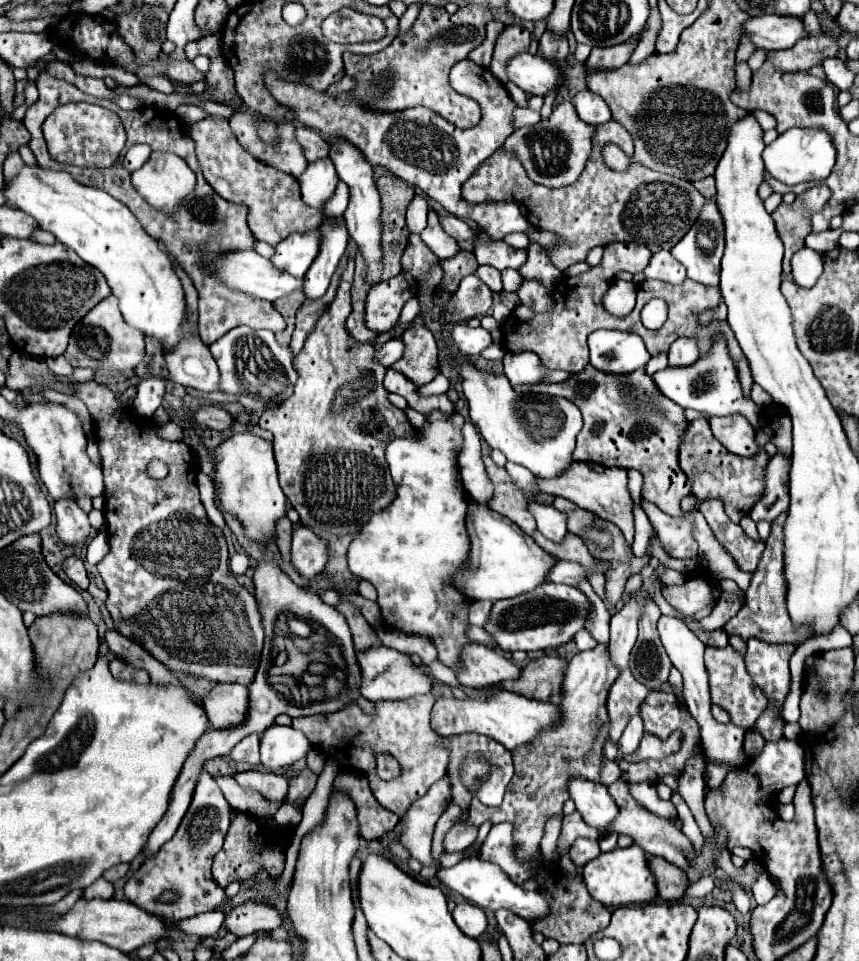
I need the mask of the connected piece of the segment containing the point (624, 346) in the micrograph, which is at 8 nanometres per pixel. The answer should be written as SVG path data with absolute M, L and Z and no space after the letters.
M619 330L593 332L589 352L591 364L597 366L597 370L613 374L629 374L637 368L643 368L651 358L637 334Z

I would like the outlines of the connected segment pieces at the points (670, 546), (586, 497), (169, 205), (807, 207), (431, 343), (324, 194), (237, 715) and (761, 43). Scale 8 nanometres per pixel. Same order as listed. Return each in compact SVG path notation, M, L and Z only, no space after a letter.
M643 500L643 510L653 524L655 538L661 540L663 550L671 558L697 556L697 542L693 540L693 510L683 516L669 516L647 500Z
M577 462L577 466L573 466L573 470L569 470L569 474L561 474L561 478L555 478L555 480L541 478L541 480L537 480L537 486L541 492L563 496L563 498L575 502L577 506L595 512L603 520L617 524L621 528L625 540L629 544L633 542L633 500L629 496L625 468L605 468L601 474L597 474L597 472L589 470L587 464Z
M153 152L151 158L133 172L133 188L149 202L149 206L165 212L165 214L173 214L181 208L183 200L195 190L197 178L195 172L187 166L187 162L179 156L173 154L163 154L163 152Z
M819 184L797 196L793 204L779 204L777 210L771 214L784 245L783 276L791 274L789 260L797 250L803 248L805 236L811 232L811 214L819 212L825 202L829 202L829 196L831 190Z
M423 314L415 318L415 328L403 334L405 354L399 362L393 364L395 370L403 372L415 386L423 386L431 382L441 370L437 360L437 344L433 334L423 328Z
M329 158L311 162L307 166L307 170L299 176L303 202L307 206L323 210L321 206L333 194L333 190L337 186L337 180L339 180L337 172L333 170L333 162Z
M217 684L203 698L213 728L233 728L245 722L249 710L249 688L241 684Z
M765 14L751 18L743 26L743 34L751 36L753 44L757 48L781 50L781 48L793 48L797 40L807 38L807 30L801 18L795 16L777 16L777 14Z

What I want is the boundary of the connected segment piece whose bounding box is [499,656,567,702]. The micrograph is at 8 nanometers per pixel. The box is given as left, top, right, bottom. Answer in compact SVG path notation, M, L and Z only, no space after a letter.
M543 656L539 660L529 662L521 678L513 682L499 684L505 690L519 692L527 698L535 698L541 702L547 702L551 694L559 694L563 688L563 678L567 670L567 660L565 658L555 658L555 656Z

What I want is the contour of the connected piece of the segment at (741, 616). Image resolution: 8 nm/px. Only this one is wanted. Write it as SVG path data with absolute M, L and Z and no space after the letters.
M779 514L771 522L771 534L765 540L765 550L761 554L761 560L757 564L757 570L753 572L751 586L745 592L745 604L743 608L723 626L723 630L729 636L741 636L743 640L749 638L759 638L769 644L801 644L809 636L809 628L797 628L793 626L787 610L785 610L785 580L783 580L783 558L781 558L781 548L783 548L783 524L785 524L787 514Z

